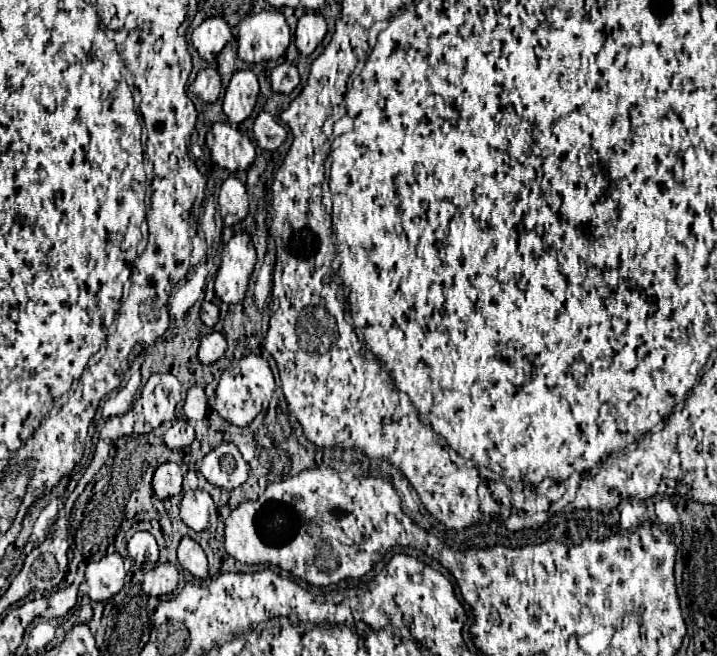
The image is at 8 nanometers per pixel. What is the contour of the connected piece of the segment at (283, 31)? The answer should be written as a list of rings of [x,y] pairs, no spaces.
[[[261,11],[239,23],[239,59],[261,63],[279,59],[291,41],[289,27],[281,11]]]

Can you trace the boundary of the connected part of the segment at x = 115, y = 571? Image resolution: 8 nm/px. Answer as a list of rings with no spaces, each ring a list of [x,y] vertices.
[[[119,553],[105,555],[101,561],[89,563],[85,571],[85,581],[89,585],[89,597],[93,601],[107,601],[123,589],[125,567]]]

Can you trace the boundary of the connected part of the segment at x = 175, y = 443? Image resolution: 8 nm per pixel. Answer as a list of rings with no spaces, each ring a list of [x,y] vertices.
[[[177,419],[177,421],[171,425],[171,429],[165,433],[163,439],[165,439],[165,445],[167,445],[169,449],[183,449],[183,447],[191,445],[193,439],[195,439],[193,427],[191,427],[191,423],[185,421],[185,419]]]

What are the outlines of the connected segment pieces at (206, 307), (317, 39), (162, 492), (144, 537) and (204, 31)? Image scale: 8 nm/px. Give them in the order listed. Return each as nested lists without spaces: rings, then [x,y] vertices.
[[[203,303],[203,307],[201,307],[201,321],[203,321],[207,327],[213,327],[213,325],[219,321],[219,309],[217,309],[217,305],[213,305],[213,303]]]
[[[307,11],[297,21],[297,29],[295,29],[295,45],[297,45],[299,53],[305,57],[311,55],[315,51],[315,47],[323,41],[325,33],[327,33],[325,19],[315,11]]]
[[[163,463],[153,475],[153,491],[157,499],[169,499],[181,493],[181,467],[177,463]]]
[[[137,531],[129,543],[127,543],[127,551],[129,551],[129,557],[135,561],[135,563],[157,563],[159,559],[159,549],[157,549],[157,541],[151,533],[147,531]]]
[[[209,17],[199,27],[195,27],[191,33],[191,43],[197,49],[199,57],[211,63],[231,37],[231,29],[221,17]]]

